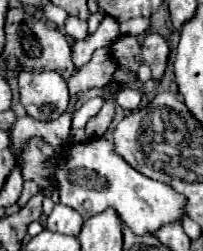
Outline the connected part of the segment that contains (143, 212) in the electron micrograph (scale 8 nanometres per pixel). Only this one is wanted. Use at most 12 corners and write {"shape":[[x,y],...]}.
{"shape":[[114,142],[70,144],[50,166],[60,204],[114,208],[134,234],[184,214],[184,198],[134,170]]}

